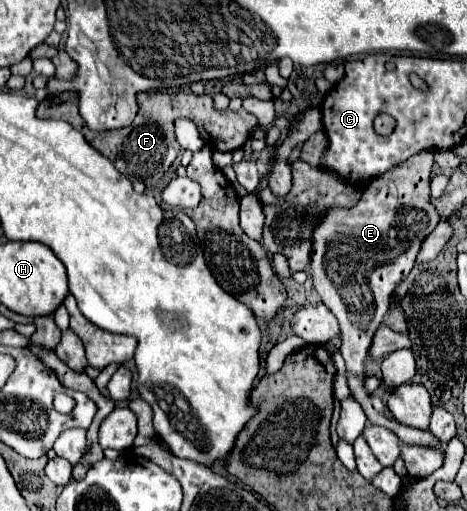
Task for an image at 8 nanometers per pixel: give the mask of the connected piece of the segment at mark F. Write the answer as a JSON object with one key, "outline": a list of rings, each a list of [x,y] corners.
{"outline":[[[152,91],[152,93],[140,93],[138,103],[140,103],[140,111],[128,129],[106,131],[106,133],[96,133],[96,135],[78,117],[80,115],[78,113],[78,97],[74,93],[48,95],[44,101],[40,101],[36,115],[40,119],[70,121],[84,133],[86,141],[94,149],[108,155],[108,159],[114,163],[114,167],[120,173],[124,173],[130,181],[144,181],[146,185],[148,183],[154,185],[170,169],[172,161],[176,159],[176,155],[180,151],[180,145],[174,137],[174,119],[176,117],[192,119],[198,125],[204,143],[218,151],[236,151],[236,149],[244,147],[244,143],[250,137],[250,129],[254,129],[258,125],[256,117],[246,113],[244,109],[216,111],[212,107],[210,95],[194,95],[194,93],[184,93],[184,91],[176,91],[176,93],[174,91]]]}

